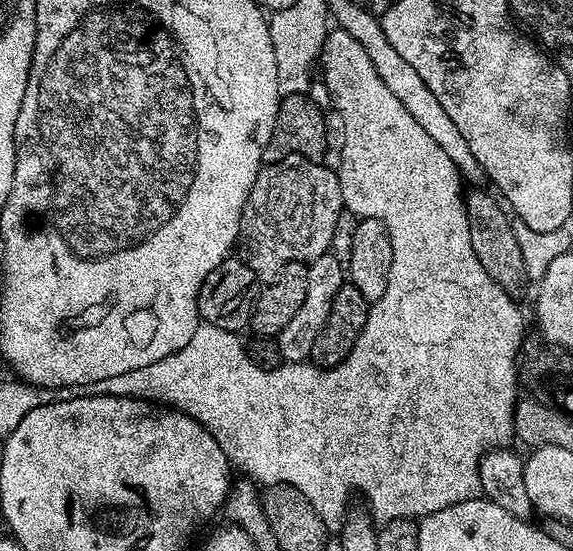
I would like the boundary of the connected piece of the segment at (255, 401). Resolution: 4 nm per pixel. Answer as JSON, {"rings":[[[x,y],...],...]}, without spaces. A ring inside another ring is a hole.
{"rings":[[[333,28],[328,31],[325,42],[321,48],[319,59],[319,74],[323,79],[332,98],[332,109],[337,110],[345,131],[341,134],[341,166],[336,167],[337,179],[341,185],[341,200],[346,211],[357,214],[358,219],[374,218],[387,228],[391,240],[391,272],[387,280],[387,292],[379,296],[377,302],[369,307],[367,324],[359,332],[353,350],[337,366],[318,368],[312,361],[295,362],[282,365],[279,370],[260,370],[250,360],[246,347],[236,333],[223,328],[215,328],[215,324],[201,322],[195,336],[179,348],[171,356],[163,356],[163,360],[155,360],[155,364],[147,364],[147,368],[135,368],[135,372],[123,372],[120,376],[107,376],[107,380],[95,380],[95,384],[86,386],[58,386],[55,390],[56,401],[82,398],[83,396],[119,396],[120,398],[143,398],[152,400],[157,404],[172,404],[183,408],[216,438],[219,448],[229,457],[230,463],[241,470],[246,470],[252,481],[268,488],[279,484],[291,484],[311,500],[315,512],[325,521],[330,531],[337,532],[342,529],[342,519],[346,517],[345,501],[352,490],[358,490],[369,501],[367,507],[374,523],[390,522],[400,518],[420,520],[429,514],[439,512],[443,508],[451,508],[451,504],[459,504],[463,500],[471,500],[481,494],[481,477],[479,468],[481,458],[487,450],[505,448],[514,441],[513,410],[517,407],[519,395],[519,359],[523,349],[521,337],[525,334],[525,318],[521,315],[518,303],[491,276],[487,276],[487,268],[479,264],[475,256],[475,248],[471,248],[471,228],[465,211],[465,194],[461,174],[451,164],[451,156],[423,132],[423,127],[415,121],[415,116],[399,104],[399,96],[379,80],[379,72],[375,72],[375,64],[371,64],[371,56],[363,52],[363,44],[355,40],[346,30]]]}

